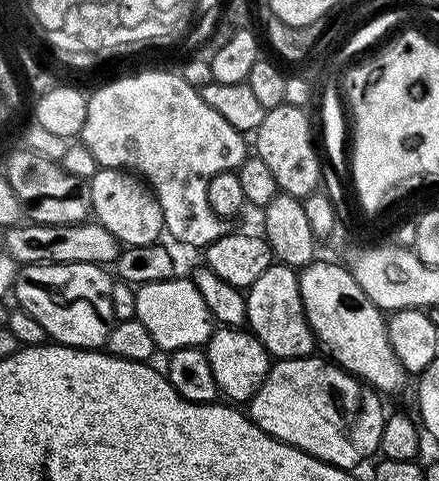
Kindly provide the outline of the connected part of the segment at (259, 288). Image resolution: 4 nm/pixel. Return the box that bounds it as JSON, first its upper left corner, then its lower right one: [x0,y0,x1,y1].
[245,263,317,361]

